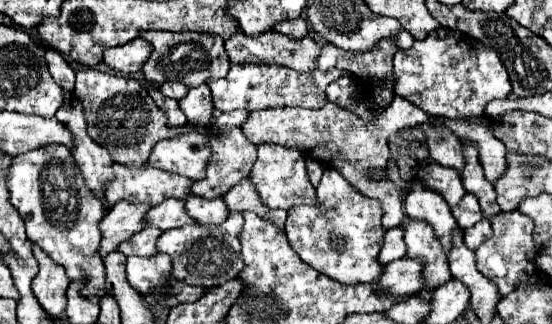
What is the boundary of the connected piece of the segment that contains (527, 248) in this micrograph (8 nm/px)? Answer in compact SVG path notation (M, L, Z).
M518 210L500 212L490 222L494 228L494 236L484 240L478 246L476 264L478 264L480 274L484 274L488 280L492 280L498 286L500 294L506 296L512 292L512 288L516 288L518 282L526 280L536 270L536 266L532 262L534 260L534 240L532 240L534 222Z

